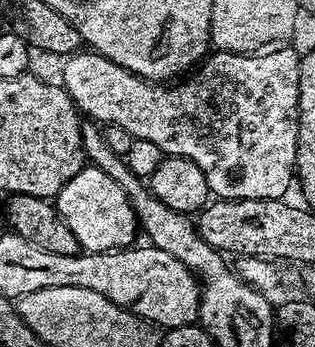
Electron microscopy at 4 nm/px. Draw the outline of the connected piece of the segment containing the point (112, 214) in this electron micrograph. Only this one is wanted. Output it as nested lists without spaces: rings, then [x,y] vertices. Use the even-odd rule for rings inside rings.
[[[88,164],[74,176],[74,180],[66,183],[54,199],[54,205],[66,228],[74,232],[76,242],[81,251],[93,254],[94,252],[106,252],[107,250],[122,250],[125,246],[131,246],[137,241],[138,223],[136,213],[122,188],[106,176],[96,166]]]

